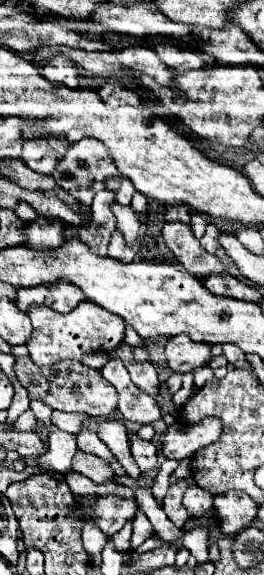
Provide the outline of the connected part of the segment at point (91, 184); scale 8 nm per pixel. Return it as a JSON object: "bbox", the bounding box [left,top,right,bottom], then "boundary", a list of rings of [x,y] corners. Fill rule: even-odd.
{"bbox":[51,139,119,205],"boundary":[[[81,139],[79,143],[71,145],[67,149],[65,157],[57,163],[51,177],[57,181],[57,185],[61,185],[65,191],[69,191],[77,201],[81,201],[85,205],[91,205],[91,199],[95,197],[97,191],[101,191],[101,189],[117,191],[117,187],[119,187],[119,171],[115,167],[115,163],[107,157],[105,145],[101,145],[101,141],[97,141],[97,139]]]}

